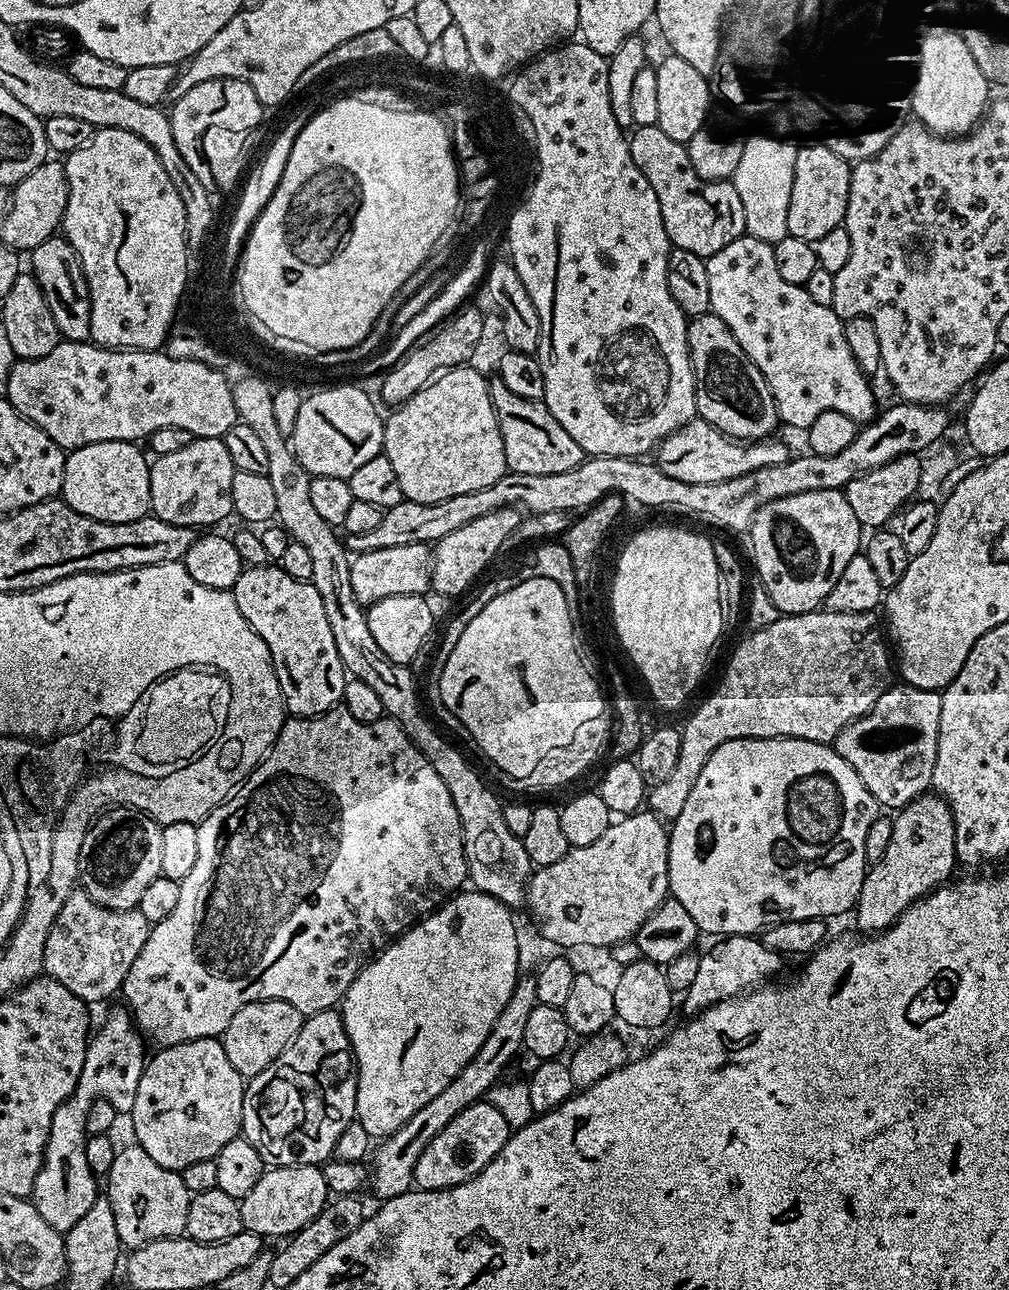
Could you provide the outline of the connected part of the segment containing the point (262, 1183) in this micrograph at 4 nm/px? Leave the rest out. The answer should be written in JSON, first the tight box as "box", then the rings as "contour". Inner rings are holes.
{"box":[242,1164,330,1233],"contour":[[[274,1164],[265,1167],[254,1190],[242,1198],[244,1228],[249,1232],[287,1233],[288,1228],[303,1226],[324,1207],[330,1189],[319,1166],[314,1164]]]}

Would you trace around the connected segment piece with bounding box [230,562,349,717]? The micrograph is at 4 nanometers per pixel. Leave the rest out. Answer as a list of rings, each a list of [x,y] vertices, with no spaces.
[[[272,562],[253,568],[245,567],[230,591],[234,602],[238,602],[238,610],[242,610],[242,618],[246,618],[248,627],[256,631],[270,650],[272,669],[278,674],[280,698],[284,701],[285,709],[293,717],[321,716],[323,712],[333,711],[344,699],[344,687],[349,677],[344,671],[338,646],[334,646],[334,634],[330,631],[330,622],[326,619],[326,610],[322,606],[322,594],[314,590],[311,582],[290,578],[286,570]]]

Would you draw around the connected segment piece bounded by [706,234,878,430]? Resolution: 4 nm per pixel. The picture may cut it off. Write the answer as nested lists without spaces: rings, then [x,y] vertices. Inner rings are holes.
[[[747,234],[739,236],[730,246],[722,246],[718,254],[707,257],[706,278],[710,282],[711,315],[726,322],[730,334],[738,338],[738,346],[766,378],[781,425],[806,430],[826,410],[838,410],[838,414],[846,414],[857,422],[867,422],[877,415],[876,396],[868,385],[869,377],[850,354],[844,321],[832,307],[818,306],[804,287],[784,281],[778,266],[774,266],[772,245]]]

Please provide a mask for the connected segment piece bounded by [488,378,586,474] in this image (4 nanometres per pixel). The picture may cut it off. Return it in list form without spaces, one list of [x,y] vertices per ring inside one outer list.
[[[493,379],[488,385],[490,398],[494,406],[494,414],[498,418],[498,426],[502,434],[502,446],[506,450],[506,462],[508,463],[508,472],[517,472],[518,474],[566,474],[566,470],[574,470],[585,459],[585,452],[562,430],[562,422],[550,414],[550,410],[539,400],[530,398],[518,398],[518,394],[506,390],[506,386],[499,379]]]

